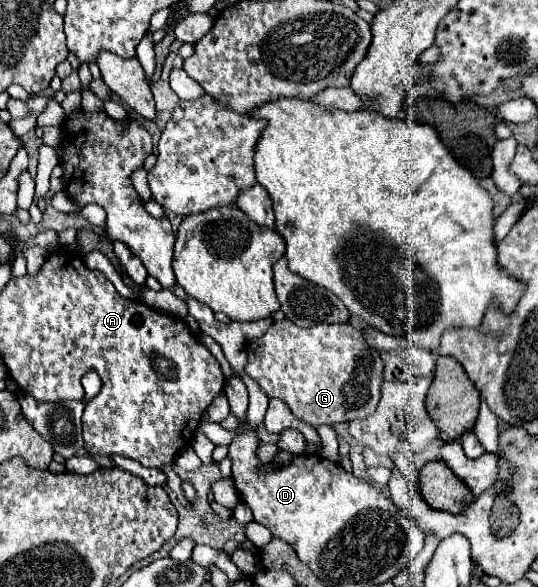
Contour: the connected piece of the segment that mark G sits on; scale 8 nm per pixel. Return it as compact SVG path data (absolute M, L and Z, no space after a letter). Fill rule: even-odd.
M282 319L274 321L274 325L268 327L268 331L260 339L252 341L248 347L252 347L252 351L246 351L248 355L246 373L260 383L260 387L266 391L268 397L276 397L288 403L292 413L298 419L310 423L312 427L320 427L324 423L366 419L380 401L384 363L380 351L366 343L362 327L354 327L352 323L334 323L334 325L318 323L314 327L302 329L290 319Z

